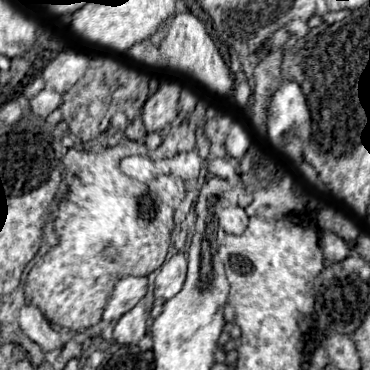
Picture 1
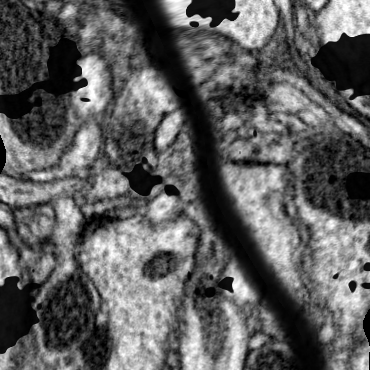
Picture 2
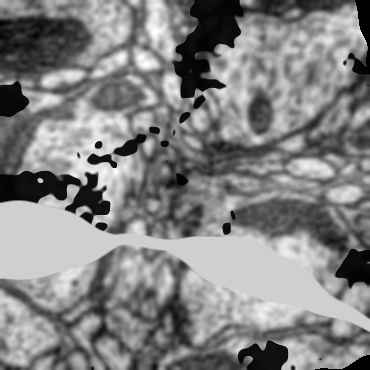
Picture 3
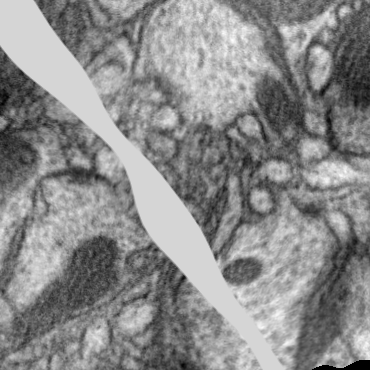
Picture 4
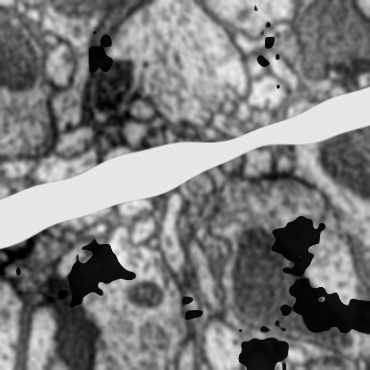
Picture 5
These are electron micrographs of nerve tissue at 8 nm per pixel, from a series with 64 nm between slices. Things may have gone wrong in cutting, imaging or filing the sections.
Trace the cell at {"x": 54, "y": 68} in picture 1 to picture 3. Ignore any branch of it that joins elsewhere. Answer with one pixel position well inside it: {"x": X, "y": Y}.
{"x": 117, "y": 358}

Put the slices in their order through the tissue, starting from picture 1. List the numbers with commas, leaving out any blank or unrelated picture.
1, 2, 3, 4, 5

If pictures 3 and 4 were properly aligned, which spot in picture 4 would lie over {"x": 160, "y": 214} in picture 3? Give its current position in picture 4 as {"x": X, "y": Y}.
{"x": 181, "y": 147}

